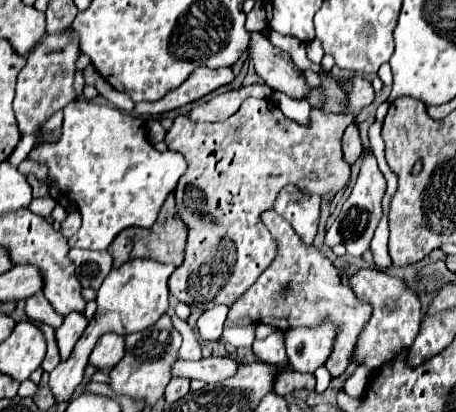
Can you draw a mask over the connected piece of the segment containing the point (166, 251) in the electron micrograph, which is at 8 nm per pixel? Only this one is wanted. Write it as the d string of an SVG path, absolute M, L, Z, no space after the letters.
M169 194L165 204L161 206L161 212L157 216L157 222L153 224L151 230L141 230L137 226L125 228L117 238L111 242L107 252L113 256L113 266L121 266L125 260L135 260L135 258L151 258L163 264L173 264L179 266L183 262L183 250L185 250L185 238L187 238L187 228L177 216L175 210L175 196Z

